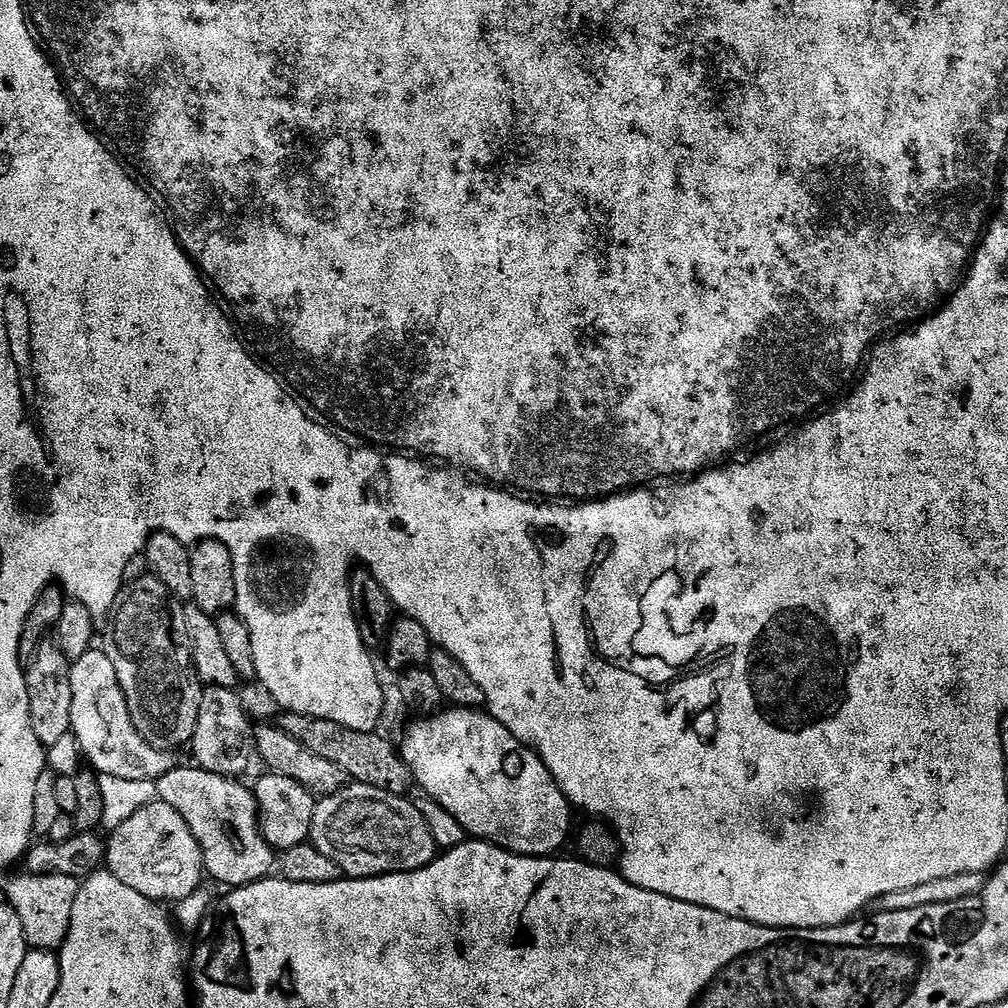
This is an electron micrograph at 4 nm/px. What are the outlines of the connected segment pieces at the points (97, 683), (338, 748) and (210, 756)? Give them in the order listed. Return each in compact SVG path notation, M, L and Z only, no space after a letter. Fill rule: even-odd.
M89 650L71 661L70 686L74 702L70 706L71 733L76 736L83 759L100 776L157 781L174 767L172 752L151 748L134 726L124 692L114 674L114 662L102 650Z
M289 712L281 717L281 720L278 720L279 727L290 733L298 742L302 742L306 750L314 750L314 754L342 766L342 770L346 770L346 774L355 783L374 786L395 796L407 797L408 791L413 791L412 771L404 761L401 749L397 745L395 748L386 737L380 736L381 734L350 730L346 726L338 726L338 722L300 716L296 712Z
M205 687L200 693L200 705L198 706L198 726L192 735L190 751L199 767L207 772L213 772L219 776L230 776L233 778L243 777L243 772L254 764L254 724L248 721L248 712L244 709L242 701L236 697L237 693L230 688Z

